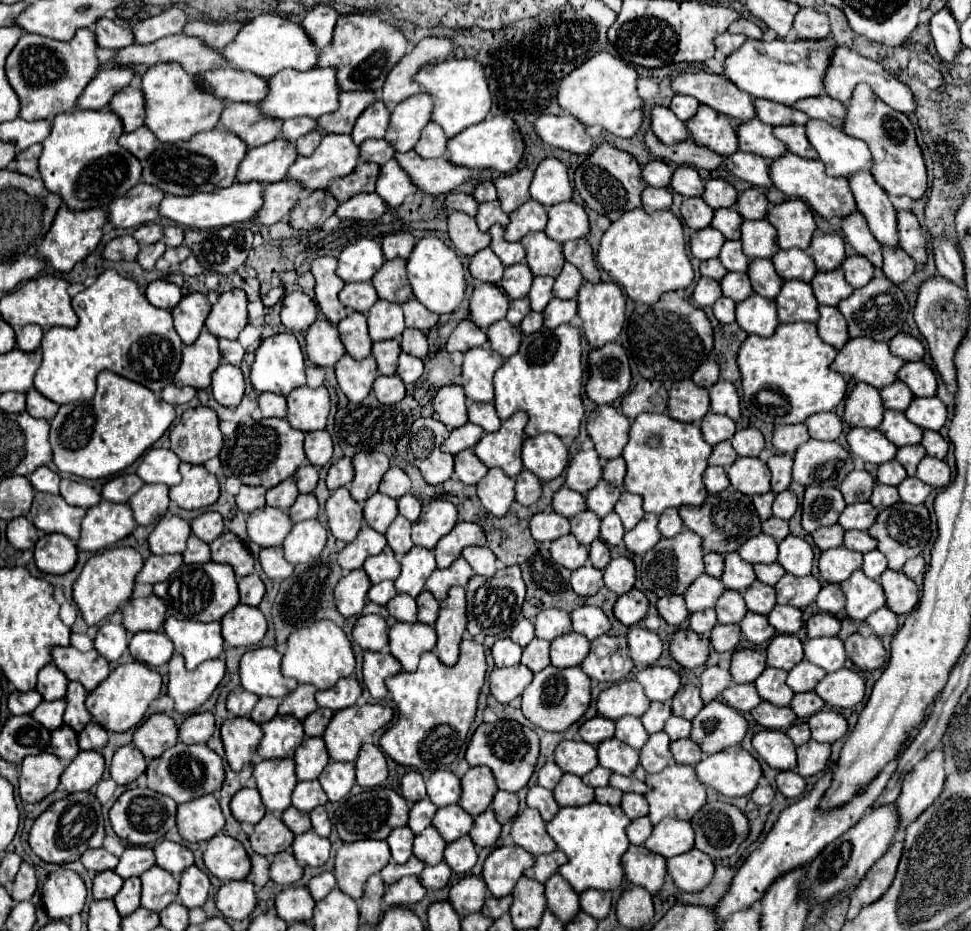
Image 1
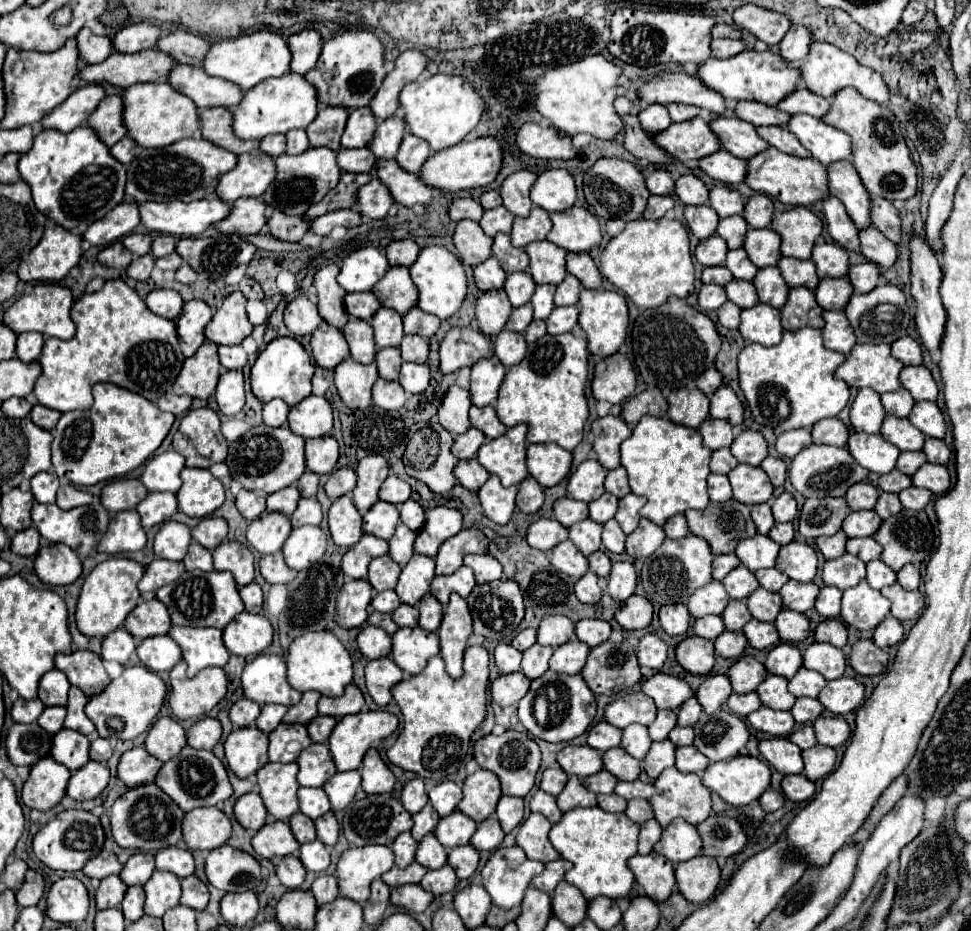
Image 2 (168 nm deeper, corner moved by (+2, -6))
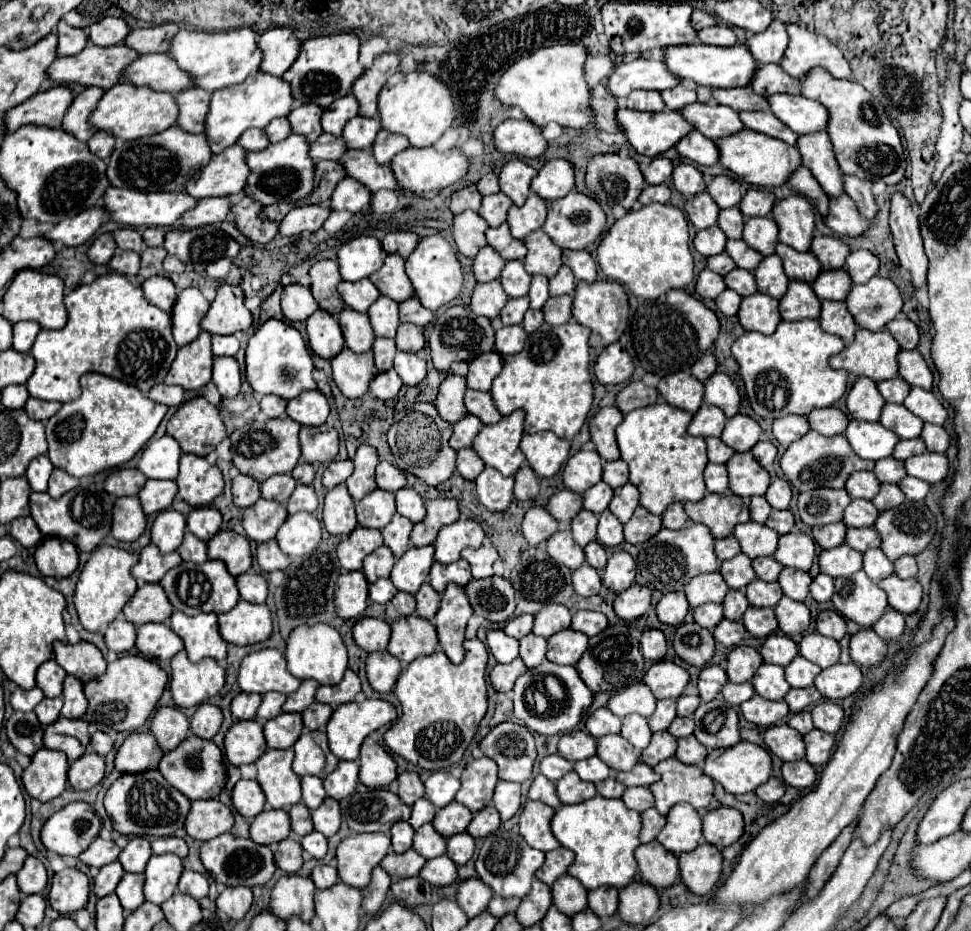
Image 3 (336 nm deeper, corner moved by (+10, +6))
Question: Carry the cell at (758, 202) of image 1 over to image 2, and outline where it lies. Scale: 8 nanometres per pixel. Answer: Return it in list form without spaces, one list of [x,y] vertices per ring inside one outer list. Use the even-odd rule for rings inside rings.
[[[755,194],[749,198],[743,210],[743,218],[751,228],[767,228],[773,218],[773,202],[765,194]]]

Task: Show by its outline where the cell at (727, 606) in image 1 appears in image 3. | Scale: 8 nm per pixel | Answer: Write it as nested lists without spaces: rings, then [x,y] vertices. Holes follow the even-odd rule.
[[[729,590],[723,600],[723,608],[727,620],[741,620],[745,610],[749,608],[749,600],[743,590]]]

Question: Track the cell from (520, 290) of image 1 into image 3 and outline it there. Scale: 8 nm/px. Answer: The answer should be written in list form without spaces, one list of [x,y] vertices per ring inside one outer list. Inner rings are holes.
[[[511,260],[505,264],[505,268],[501,272],[501,284],[509,298],[525,296],[529,290],[529,282],[531,282],[531,276],[527,274],[521,260]]]

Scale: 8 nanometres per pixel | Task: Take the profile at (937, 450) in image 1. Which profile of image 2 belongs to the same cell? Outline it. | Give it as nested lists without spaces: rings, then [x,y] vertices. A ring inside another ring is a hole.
[[[927,438],[923,452],[927,454],[927,460],[933,464],[947,464],[951,456],[951,450],[945,446],[945,442],[937,438]]]

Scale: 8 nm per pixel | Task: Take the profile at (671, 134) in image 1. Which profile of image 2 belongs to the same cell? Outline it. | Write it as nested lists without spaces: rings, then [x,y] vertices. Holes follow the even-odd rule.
[[[651,104],[647,108],[643,108],[639,112],[639,120],[641,120],[641,126],[643,130],[649,134],[649,136],[655,136],[663,130],[667,130],[671,126],[671,118],[669,118],[669,112],[663,104]]]

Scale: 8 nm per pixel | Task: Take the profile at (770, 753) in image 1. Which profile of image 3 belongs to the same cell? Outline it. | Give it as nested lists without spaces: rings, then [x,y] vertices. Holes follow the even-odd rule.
[[[779,724],[779,726],[771,726],[765,730],[763,734],[765,746],[777,754],[783,762],[789,760],[803,760],[805,758],[805,744],[803,744],[803,736],[793,730],[787,724]]]

